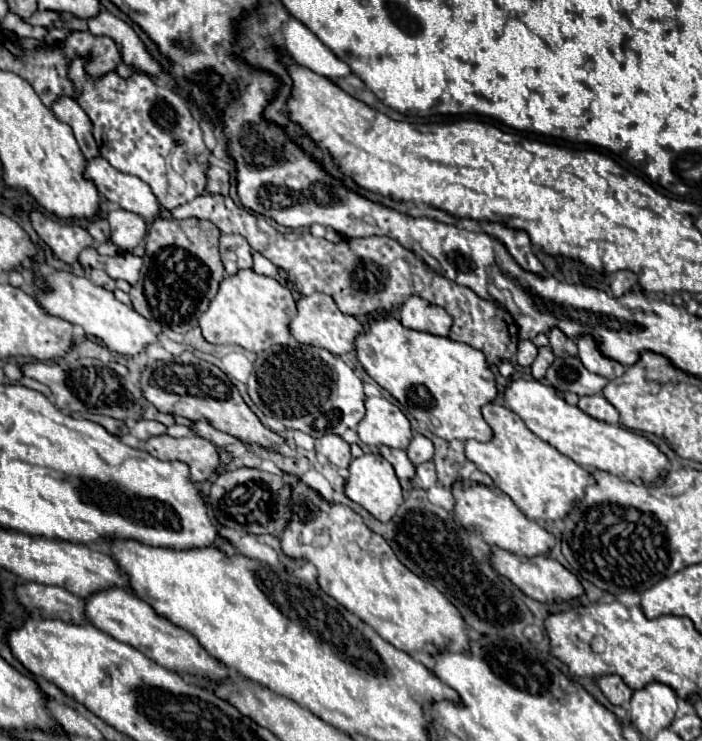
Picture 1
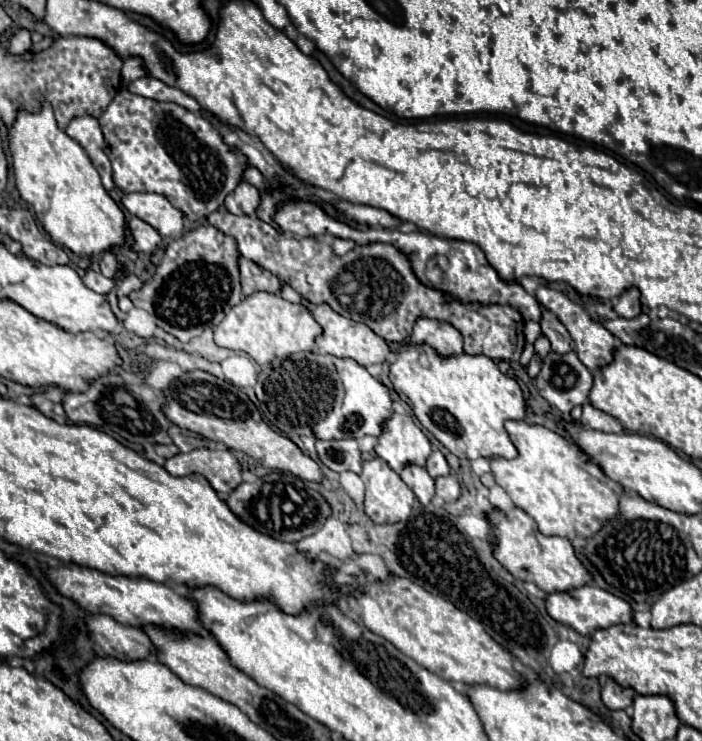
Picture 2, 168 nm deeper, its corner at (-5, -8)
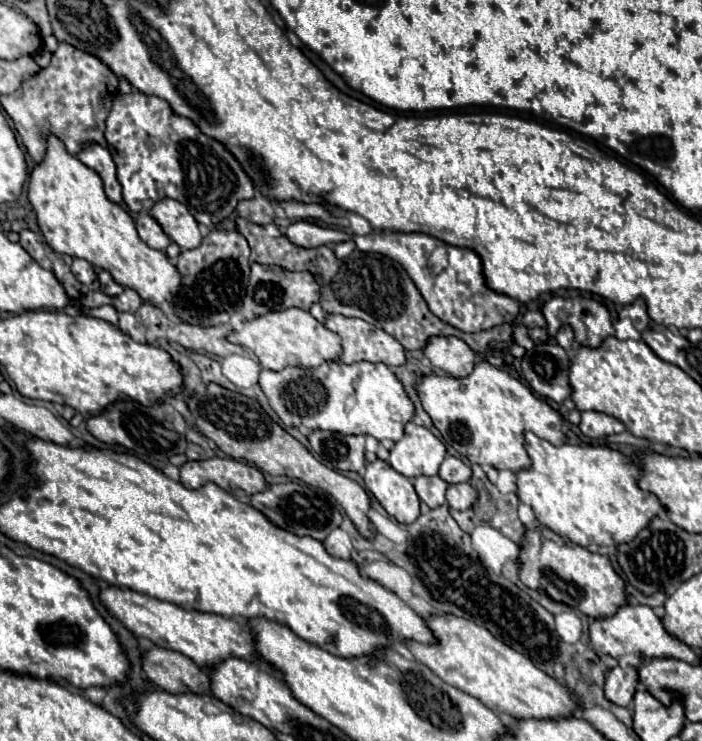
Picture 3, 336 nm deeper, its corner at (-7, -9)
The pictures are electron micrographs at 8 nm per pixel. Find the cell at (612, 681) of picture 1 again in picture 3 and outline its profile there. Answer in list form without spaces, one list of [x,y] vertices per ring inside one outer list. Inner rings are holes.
[[[616,666],[614,670],[610,670],[606,684],[604,684],[604,692],[606,698],[618,706],[628,706],[634,698],[638,686],[638,668],[636,666]]]

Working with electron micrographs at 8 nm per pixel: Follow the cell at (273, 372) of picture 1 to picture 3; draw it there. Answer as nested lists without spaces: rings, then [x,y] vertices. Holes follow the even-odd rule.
[[[324,362],[318,368],[284,368],[280,372],[262,370],[258,380],[262,392],[268,396],[272,410],[286,426],[304,426],[308,430],[330,430],[340,434],[370,434],[378,440],[400,440],[404,436],[404,424],[414,416],[414,402],[406,396],[402,382],[396,374],[380,362],[358,362],[358,364],[340,364]]]

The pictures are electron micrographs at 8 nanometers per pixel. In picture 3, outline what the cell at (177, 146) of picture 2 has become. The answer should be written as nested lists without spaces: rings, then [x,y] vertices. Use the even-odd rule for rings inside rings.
[[[138,90],[130,94],[118,94],[106,120],[106,142],[118,168],[124,202],[132,212],[150,212],[156,202],[172,198],[190,206],[188,210],[196,216],[196,220],[214,230],[236,210],[238,192],[240,200],[250,200],[254,196],[254,186],[236,158],[220,142],[204,136],[188,118],[176,116],[170,104],[158,96],[146,96]]]

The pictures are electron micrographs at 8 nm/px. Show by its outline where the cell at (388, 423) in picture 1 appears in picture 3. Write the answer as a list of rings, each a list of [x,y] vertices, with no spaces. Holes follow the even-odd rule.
[[[414,422],[406,424],[404,438],[390,450],[392,468],[406,478],[436,476],[444,458],[446,446],[428,428]]]

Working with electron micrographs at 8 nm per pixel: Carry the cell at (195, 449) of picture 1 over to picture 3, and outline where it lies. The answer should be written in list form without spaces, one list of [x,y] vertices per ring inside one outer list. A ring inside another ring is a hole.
[[[218,456],[202,462],[186,462],[180,468],[180,482],[192,490],[204,486],[206,482],[214,482],[246,504],[252,494],[264,492],[266,488],[266,480],[256,466]]]

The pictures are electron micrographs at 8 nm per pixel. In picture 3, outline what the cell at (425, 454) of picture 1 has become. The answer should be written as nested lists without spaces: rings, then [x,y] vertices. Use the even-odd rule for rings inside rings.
[[[446,456],[446,460],[440,466],[440,478],[446,480],[448,484],[460,484],[460,482],[468,482],[472,476],[472,470],[468,464],[464,464],[460,458],[454,456]]]

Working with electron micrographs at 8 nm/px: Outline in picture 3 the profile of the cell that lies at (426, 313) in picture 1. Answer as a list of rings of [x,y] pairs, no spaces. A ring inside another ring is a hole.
[[[454,336],[432,338],[424,348],[424,356],[434,368],[456,378],[468,376],[476,364],[476,354],[470,350],[470,346]]]

